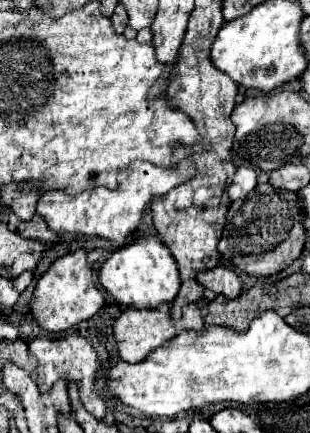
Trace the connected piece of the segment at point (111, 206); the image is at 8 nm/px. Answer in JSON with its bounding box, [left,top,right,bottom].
[37,160,197,246]

